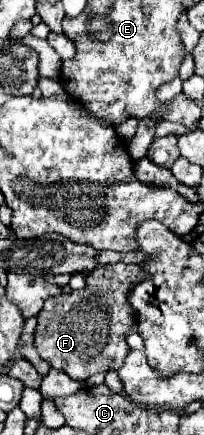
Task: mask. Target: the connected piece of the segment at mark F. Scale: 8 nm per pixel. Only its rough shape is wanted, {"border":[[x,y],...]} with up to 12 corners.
{"border":[[100,265],[50,297],[34,343],[82,383],[120,369],[138,265]]}

